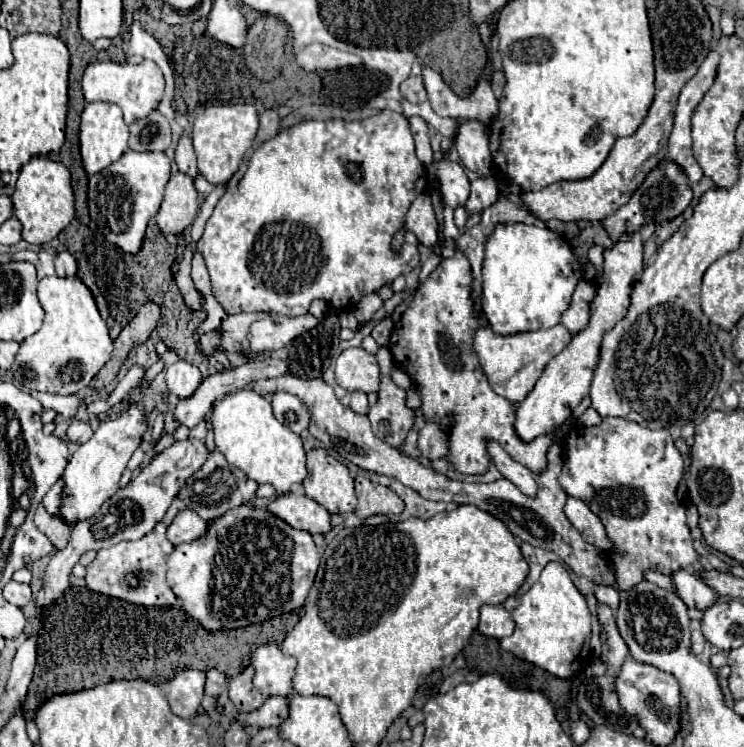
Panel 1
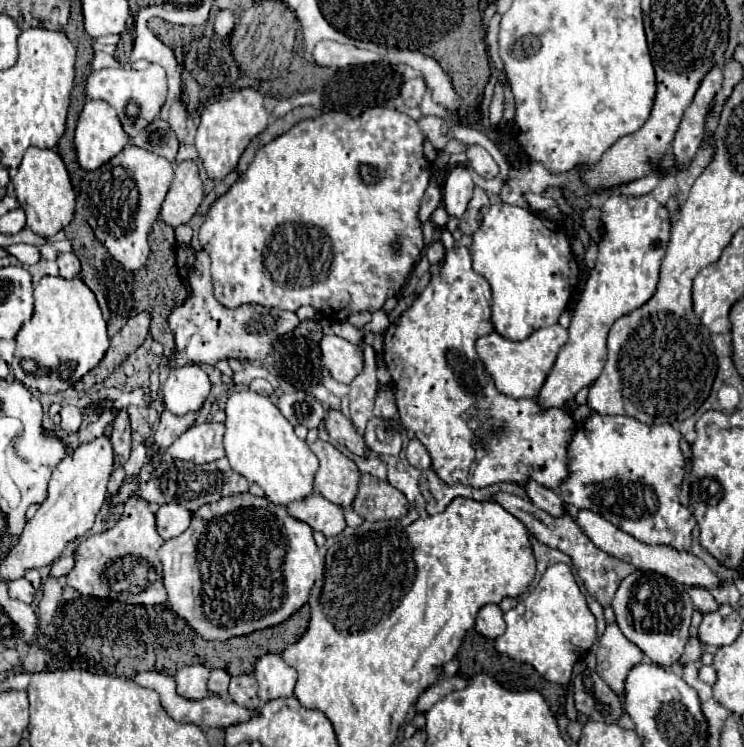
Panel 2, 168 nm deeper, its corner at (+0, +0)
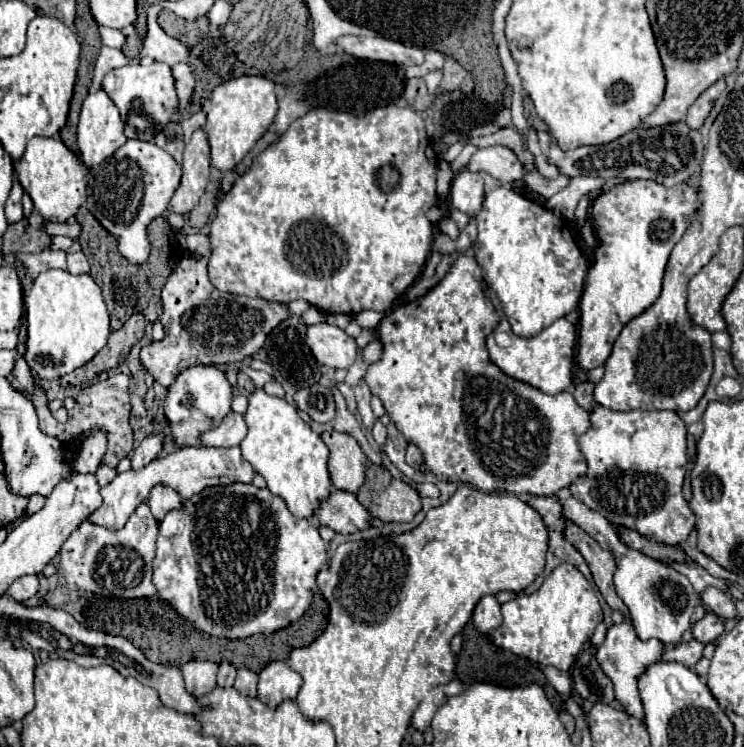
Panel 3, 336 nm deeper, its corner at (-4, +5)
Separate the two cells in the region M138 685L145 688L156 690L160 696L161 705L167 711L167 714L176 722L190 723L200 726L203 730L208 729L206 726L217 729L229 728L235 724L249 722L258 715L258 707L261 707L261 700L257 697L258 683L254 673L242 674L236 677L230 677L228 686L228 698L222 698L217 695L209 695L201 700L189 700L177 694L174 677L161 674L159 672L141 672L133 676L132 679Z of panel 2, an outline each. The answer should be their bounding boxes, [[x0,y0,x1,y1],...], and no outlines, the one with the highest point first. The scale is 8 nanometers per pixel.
[[132,672,258,731],[228,673,261,709]]

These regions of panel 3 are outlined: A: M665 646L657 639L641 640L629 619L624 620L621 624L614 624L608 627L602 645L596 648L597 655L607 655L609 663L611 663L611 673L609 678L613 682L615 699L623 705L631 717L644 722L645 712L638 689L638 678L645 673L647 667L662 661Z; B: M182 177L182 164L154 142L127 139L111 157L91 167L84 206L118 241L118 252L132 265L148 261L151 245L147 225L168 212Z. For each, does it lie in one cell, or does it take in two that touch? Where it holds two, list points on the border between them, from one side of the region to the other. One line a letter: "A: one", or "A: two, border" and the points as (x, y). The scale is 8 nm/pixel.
A: one
B: one

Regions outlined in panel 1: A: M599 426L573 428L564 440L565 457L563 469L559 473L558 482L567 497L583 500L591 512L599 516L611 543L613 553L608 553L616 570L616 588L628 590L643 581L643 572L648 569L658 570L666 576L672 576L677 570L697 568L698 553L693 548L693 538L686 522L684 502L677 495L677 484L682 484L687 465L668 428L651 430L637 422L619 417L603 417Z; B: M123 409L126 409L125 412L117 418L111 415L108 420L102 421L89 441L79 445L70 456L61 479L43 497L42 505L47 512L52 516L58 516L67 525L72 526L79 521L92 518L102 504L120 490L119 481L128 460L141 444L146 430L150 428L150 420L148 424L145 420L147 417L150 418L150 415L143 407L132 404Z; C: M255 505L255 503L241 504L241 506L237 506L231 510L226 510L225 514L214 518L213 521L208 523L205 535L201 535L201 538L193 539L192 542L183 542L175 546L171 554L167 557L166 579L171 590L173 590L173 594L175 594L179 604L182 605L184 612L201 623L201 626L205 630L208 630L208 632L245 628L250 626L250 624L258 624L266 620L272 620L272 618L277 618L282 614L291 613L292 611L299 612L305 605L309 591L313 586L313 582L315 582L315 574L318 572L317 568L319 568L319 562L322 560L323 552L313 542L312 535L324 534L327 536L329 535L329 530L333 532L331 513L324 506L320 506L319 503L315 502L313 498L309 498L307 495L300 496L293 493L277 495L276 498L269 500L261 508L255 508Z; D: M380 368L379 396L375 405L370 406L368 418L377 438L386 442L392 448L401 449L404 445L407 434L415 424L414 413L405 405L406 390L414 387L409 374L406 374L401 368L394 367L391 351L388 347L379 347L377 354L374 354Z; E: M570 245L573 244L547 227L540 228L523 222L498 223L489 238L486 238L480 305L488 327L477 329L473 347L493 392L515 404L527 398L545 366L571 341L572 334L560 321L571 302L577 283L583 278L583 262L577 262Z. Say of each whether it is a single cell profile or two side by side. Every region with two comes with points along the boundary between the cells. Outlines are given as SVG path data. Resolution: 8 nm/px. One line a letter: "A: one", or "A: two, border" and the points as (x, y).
A: one
B: two, border (61, 478), (60, 497), (58, 515)
C: two, border (265, 505), (267, 509), (292, 527), (304, 529), (311, 535)
D: two, border (394, 367), (390, 373), (391, 379), (405, 391)
E: two, border (559, 323), (547, 328), (509, 335), (501, 335), (488, 327)

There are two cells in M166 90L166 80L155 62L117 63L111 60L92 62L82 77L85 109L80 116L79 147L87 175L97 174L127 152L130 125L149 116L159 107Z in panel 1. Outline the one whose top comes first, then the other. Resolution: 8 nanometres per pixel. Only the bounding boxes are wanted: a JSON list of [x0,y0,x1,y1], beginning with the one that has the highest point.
[[82,60,166,125],[79,101,130,175]]

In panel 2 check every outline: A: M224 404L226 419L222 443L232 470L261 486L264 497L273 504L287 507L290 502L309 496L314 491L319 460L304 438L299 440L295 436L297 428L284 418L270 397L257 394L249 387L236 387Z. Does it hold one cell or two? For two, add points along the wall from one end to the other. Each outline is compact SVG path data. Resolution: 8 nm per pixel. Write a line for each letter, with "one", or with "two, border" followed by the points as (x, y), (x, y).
A: one

